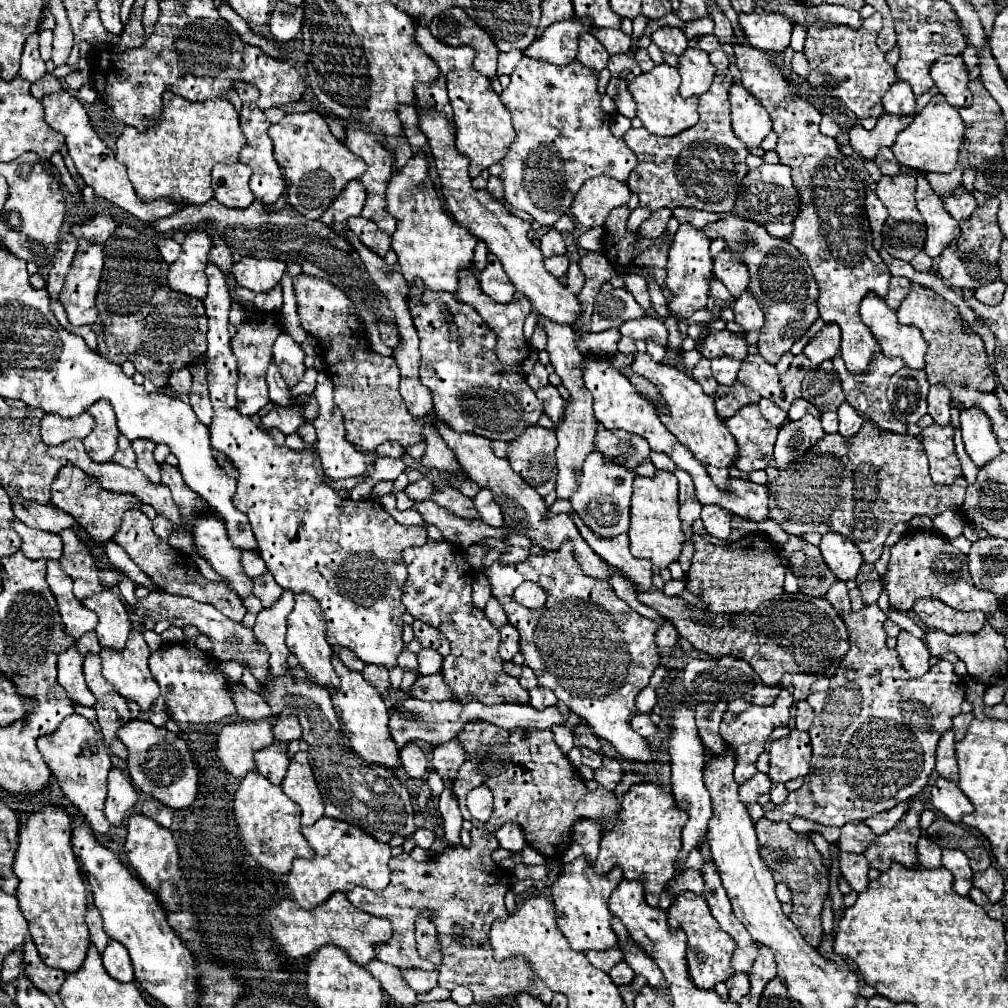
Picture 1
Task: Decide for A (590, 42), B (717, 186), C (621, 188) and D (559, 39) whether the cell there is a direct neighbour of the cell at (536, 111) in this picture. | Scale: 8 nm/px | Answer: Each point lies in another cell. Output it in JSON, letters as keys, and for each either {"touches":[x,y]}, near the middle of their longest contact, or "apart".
{"A":{"touches":[586,66]},"B":{"touches":[633,154]},"C":{"touches":[592,178]},"D":{"touches":[549,62]}}

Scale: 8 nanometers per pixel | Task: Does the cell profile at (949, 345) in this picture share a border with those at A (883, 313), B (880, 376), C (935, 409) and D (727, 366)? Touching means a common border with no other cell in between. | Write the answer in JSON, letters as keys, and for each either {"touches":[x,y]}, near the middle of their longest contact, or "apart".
{"A":{"touches":[921,334]},"B":"apart","C":{"touches":[945,386]},"D":"apart"}

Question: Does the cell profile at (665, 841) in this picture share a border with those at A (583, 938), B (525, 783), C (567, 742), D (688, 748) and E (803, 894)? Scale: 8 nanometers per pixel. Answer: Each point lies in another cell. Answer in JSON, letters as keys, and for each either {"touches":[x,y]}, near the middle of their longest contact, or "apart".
{"A":{"touches":[609,871]},"B":{"touches":[619,817]},"C":"apart","D":{"touches":[681,829]},"E":"apart"}

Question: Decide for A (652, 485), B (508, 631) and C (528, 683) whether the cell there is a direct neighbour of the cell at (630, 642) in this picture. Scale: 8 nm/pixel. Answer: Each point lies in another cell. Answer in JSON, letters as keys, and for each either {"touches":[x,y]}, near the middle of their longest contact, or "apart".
{"A":"apart","B":{"touches":[518,634]},"C":{"touches":[534,673]}}

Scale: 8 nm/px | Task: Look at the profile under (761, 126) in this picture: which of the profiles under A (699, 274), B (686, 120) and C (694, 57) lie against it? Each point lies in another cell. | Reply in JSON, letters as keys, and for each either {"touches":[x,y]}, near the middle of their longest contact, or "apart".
{"A":"apart","B":"apart","C":"apart"}

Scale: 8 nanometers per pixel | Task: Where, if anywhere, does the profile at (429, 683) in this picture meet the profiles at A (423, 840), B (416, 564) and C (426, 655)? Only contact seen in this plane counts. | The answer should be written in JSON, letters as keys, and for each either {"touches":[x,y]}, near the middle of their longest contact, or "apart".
{"A":"apart","B":{"touches":[448,685]},"C":{"touches":[430,674]}}

